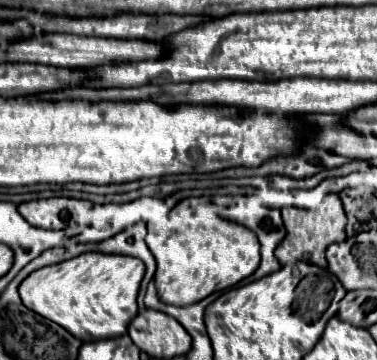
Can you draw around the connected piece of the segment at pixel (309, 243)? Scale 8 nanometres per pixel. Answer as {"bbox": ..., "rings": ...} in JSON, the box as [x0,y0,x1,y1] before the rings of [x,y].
{"bbox":[275,193,347,267],"rings":[[[329,193],[323,203],[317,209],[305,211],[305,209],[293,209],[293,207],[285,207],[281,209],[283,215],[283,223],[287,229],[285,239],[281,241],[281,245],[275,249],[275,257],[279,259],[279,263],[287,263],[291,259],[297,261],[307,261],[307,263],[315,263],[317,267],[327,267],[325,261],[325,249],[333,243],[341,243],[345,241],[345,223],[347,217],[343,213],[341,207],[341,199],[335,193]]]}

